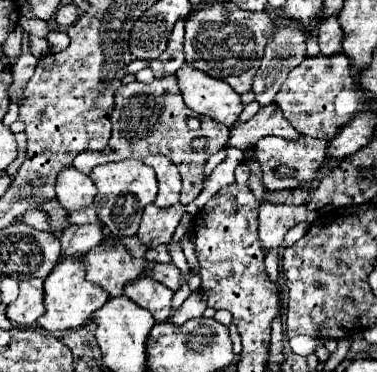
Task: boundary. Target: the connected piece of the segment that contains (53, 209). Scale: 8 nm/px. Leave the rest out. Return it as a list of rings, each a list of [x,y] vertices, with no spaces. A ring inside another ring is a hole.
[[[53,198],[51,202],[43,202],[43,206],[39,206],[39,210],[47,214],[51,232],[55,236],[59,236],[61,230],[65,226],[69,226],[69,214],[67,214],[67,210],[63,210],[63,206],[59,206],[59,200],[57,198]]]

